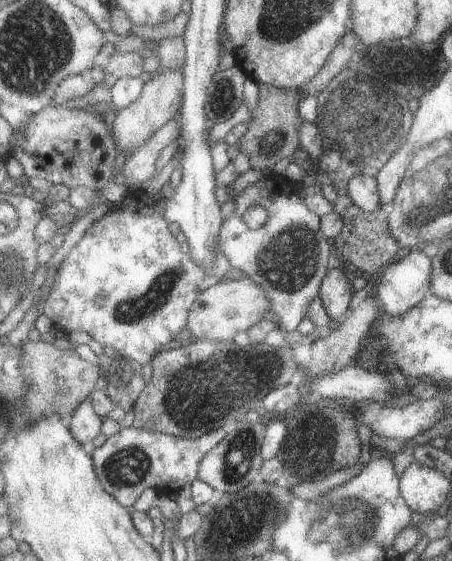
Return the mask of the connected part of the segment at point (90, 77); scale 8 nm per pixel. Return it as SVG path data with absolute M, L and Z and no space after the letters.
M100 63L96 65L96 69L92 67L90 71L82 71L80 75L72 75L68 79L64 79L60 83L60 87L56 89L56 97L54 97L54 105L60 107L64 105L66 101L74 101L74 99L82 99L84 95L88 95L94 85L100 85L106 77L106 73L100 69Z

